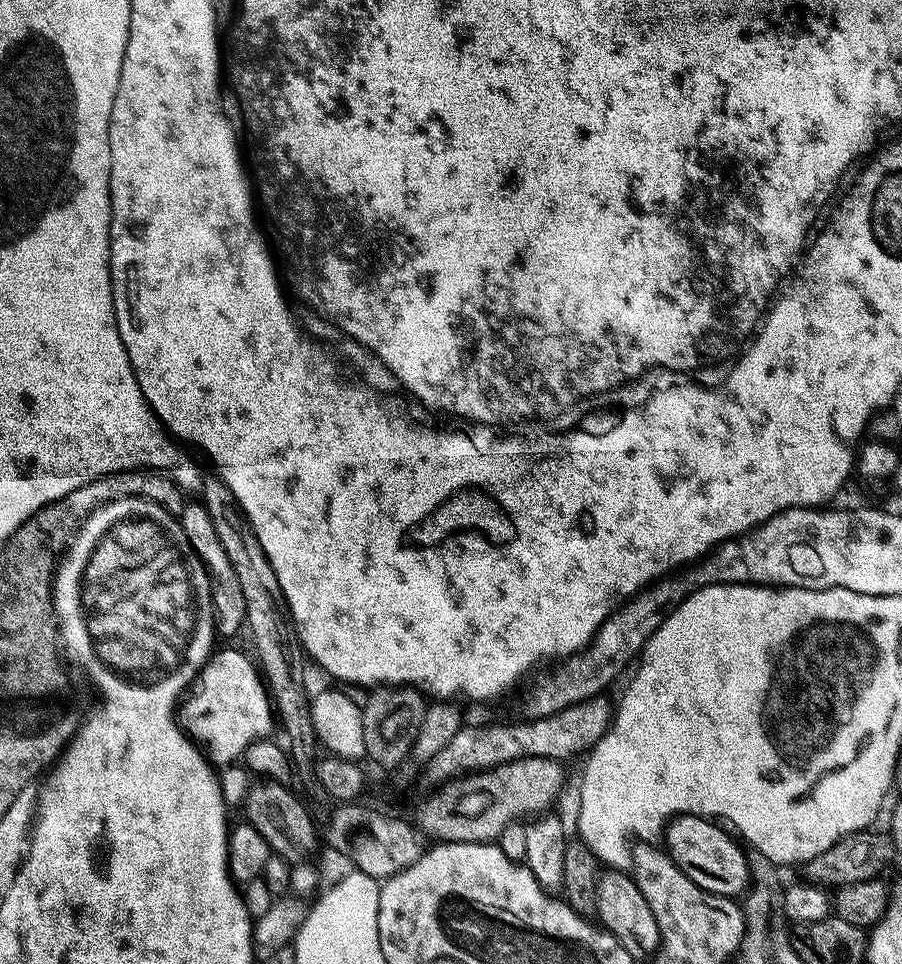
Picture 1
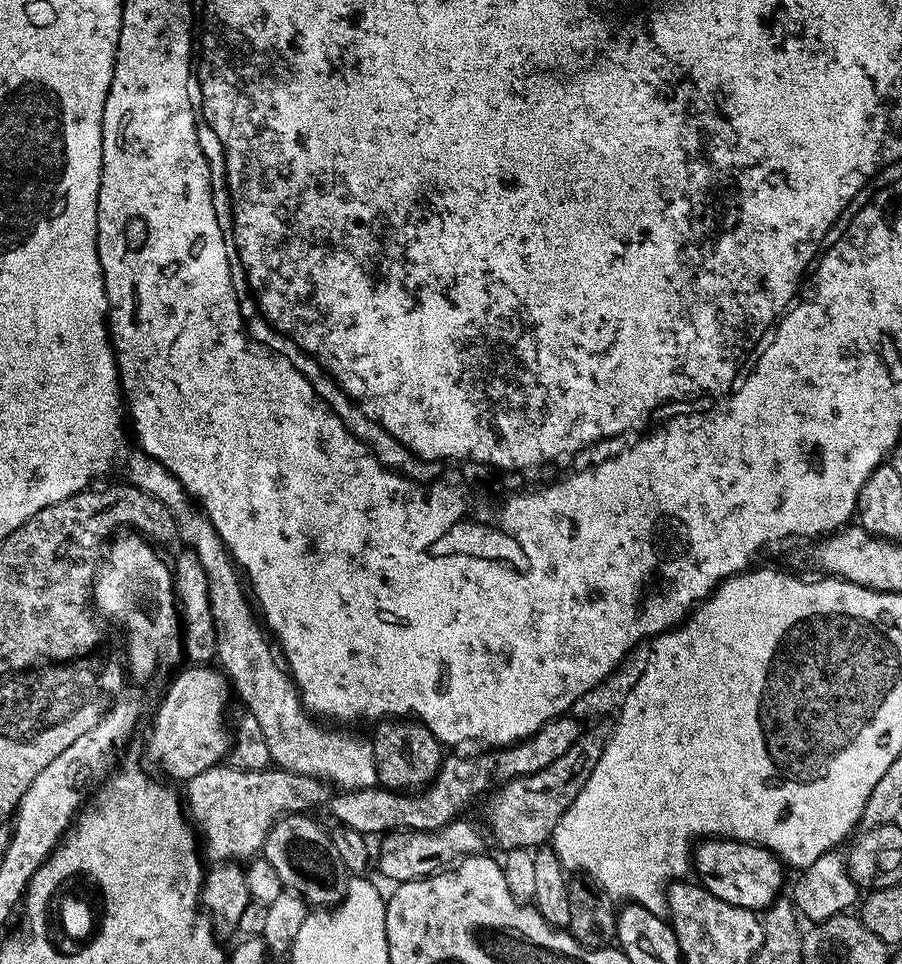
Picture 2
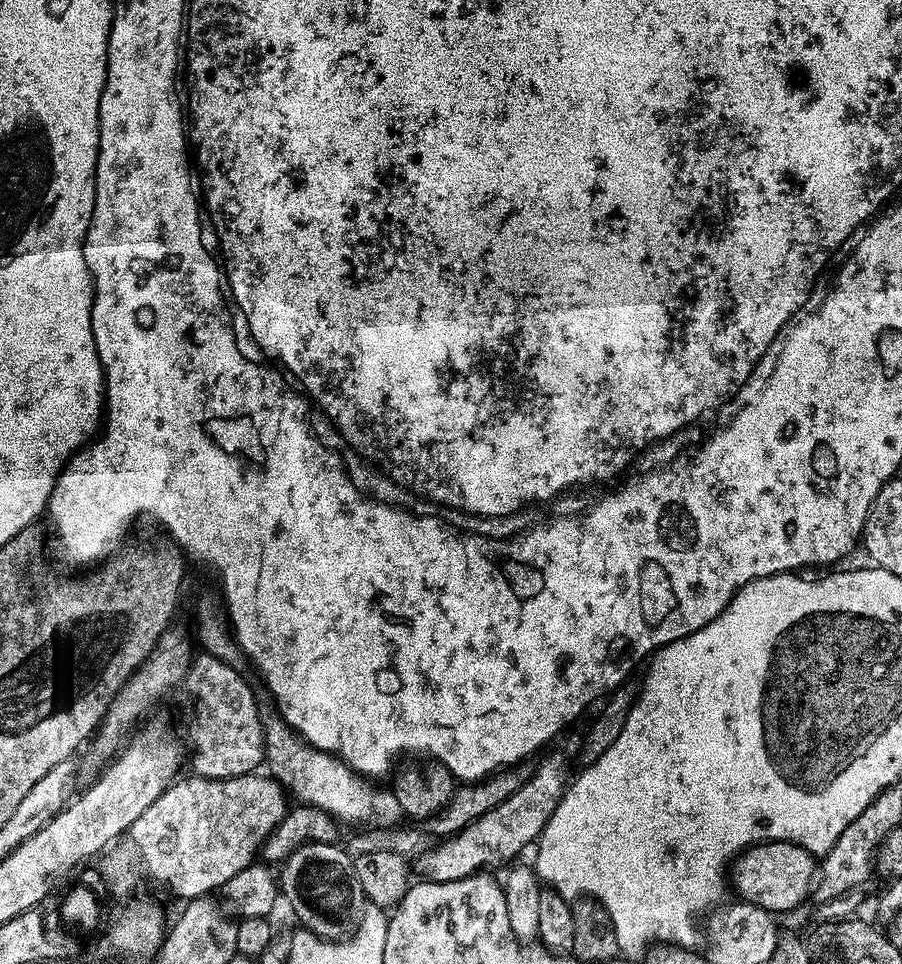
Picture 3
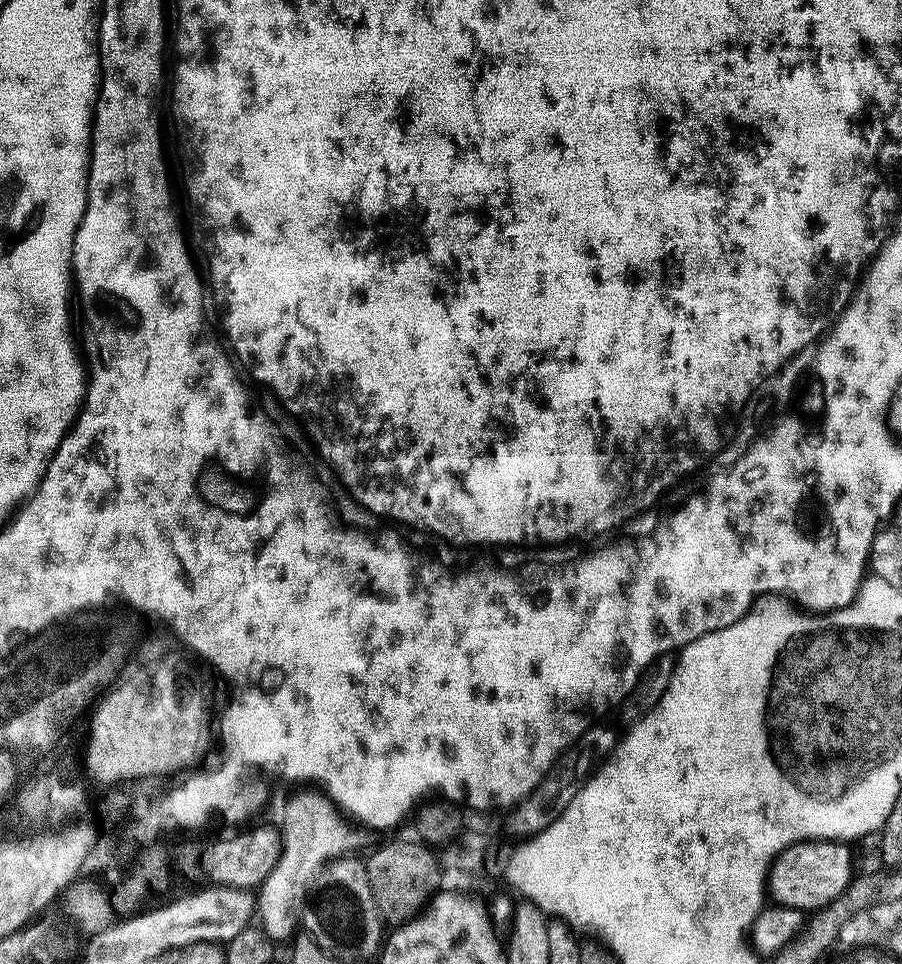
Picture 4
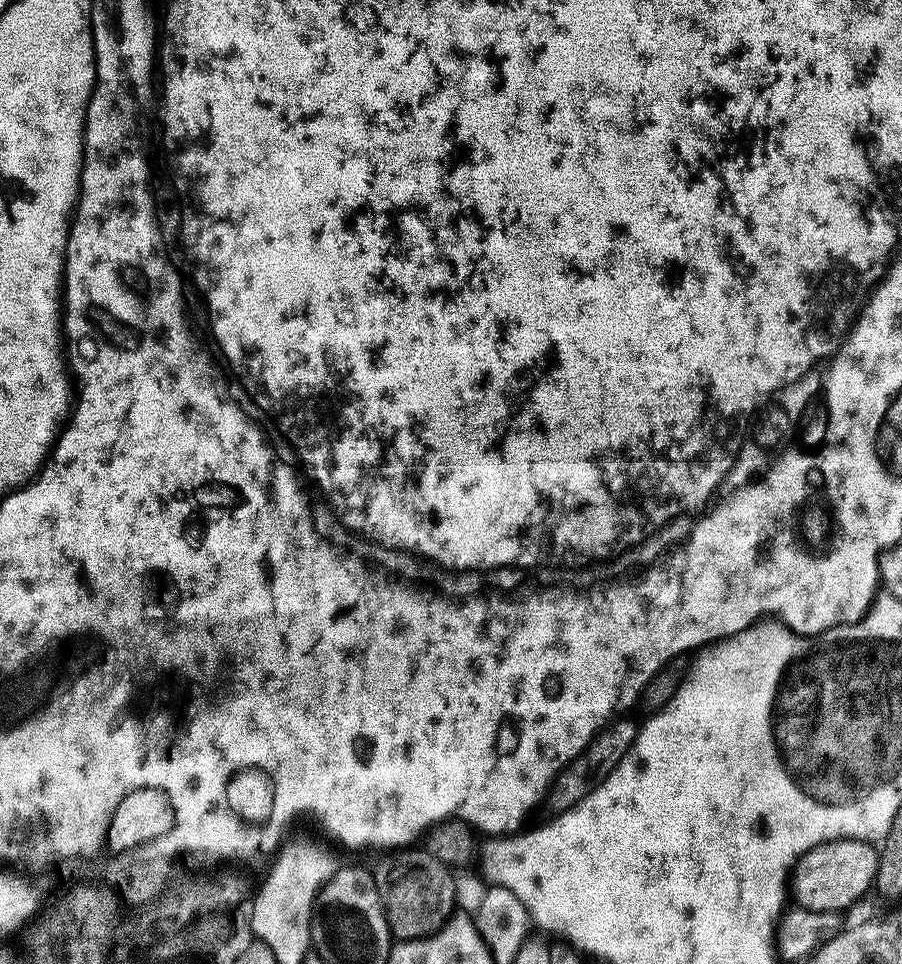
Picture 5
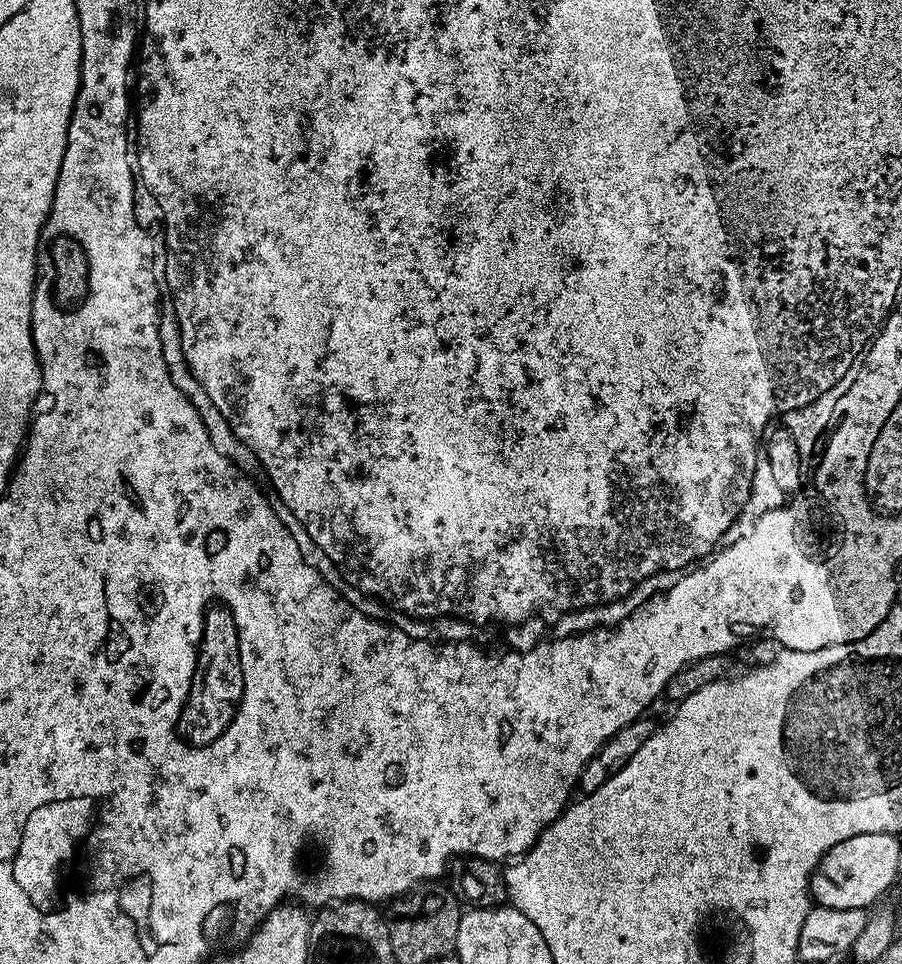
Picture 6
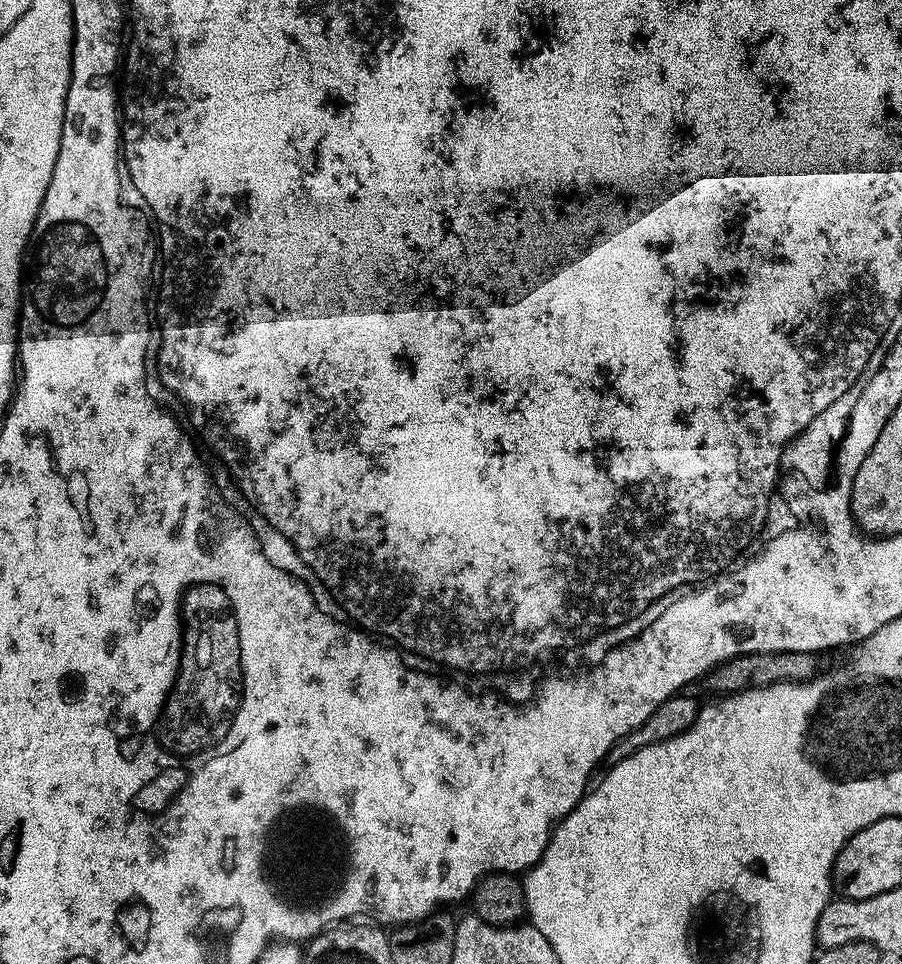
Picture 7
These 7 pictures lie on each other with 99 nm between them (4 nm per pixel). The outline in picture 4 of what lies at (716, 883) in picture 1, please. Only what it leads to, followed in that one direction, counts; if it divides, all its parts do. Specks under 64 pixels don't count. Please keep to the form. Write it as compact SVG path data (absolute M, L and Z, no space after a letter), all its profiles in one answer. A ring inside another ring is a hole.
M810 840L803 844L792 844L784 852L778 853L768 869L766 877L766 892L772 896L777 905L781 908L794 908L801 914L811 914L817 908L825 908L830 902L834 902L841 894L848 889L854 879L852 864L854 868L854 852L847 843L834 840Z

